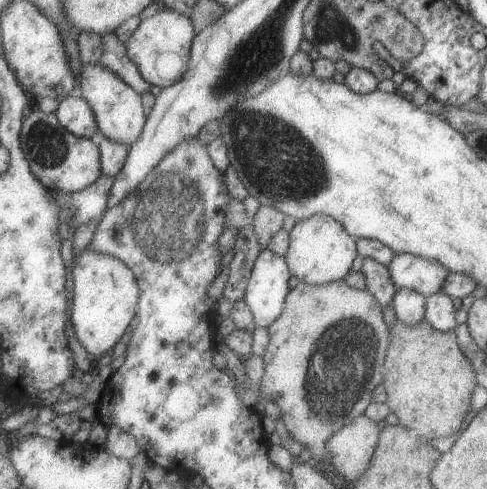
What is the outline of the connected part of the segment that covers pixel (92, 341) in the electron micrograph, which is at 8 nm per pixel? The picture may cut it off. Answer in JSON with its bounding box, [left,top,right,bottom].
[72,249,142,358]

